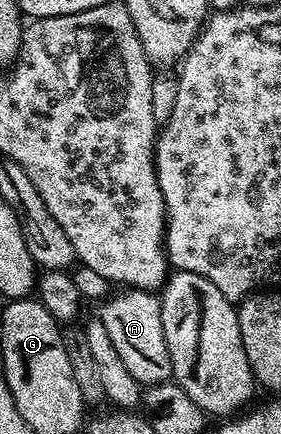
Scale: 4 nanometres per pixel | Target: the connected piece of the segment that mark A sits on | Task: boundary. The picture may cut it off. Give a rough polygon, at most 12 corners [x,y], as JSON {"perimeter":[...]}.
{"perimeter":[[120,288],[98,311],[141,387],[172,378],[160,299]]}

